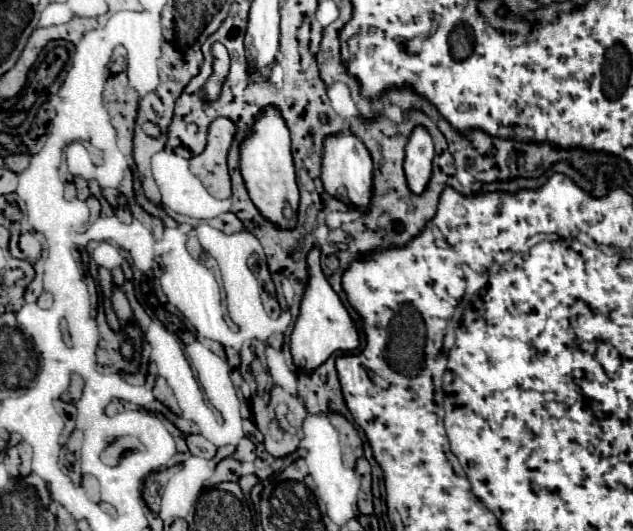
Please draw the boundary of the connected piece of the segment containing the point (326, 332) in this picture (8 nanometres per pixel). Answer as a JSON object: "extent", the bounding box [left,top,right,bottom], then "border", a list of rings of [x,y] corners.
{"extent":[290,247,358,371],"border":[[[320,247],[310,249],[308,271],[310,271],[310,283],[302,297],[300,315],[294,323],[294,331],[290,337],[290,351],[292,351],[294,363],[298,367],[308,367],[308,371],[312,371],[312,367],[318,367],[320,363],[324,363],[338,349],[356,349],[358,333],[354,329],[354,323],[348,315],[348,311],[340,303],[340,297],[328,285],[324,273],[320,269]]]}

